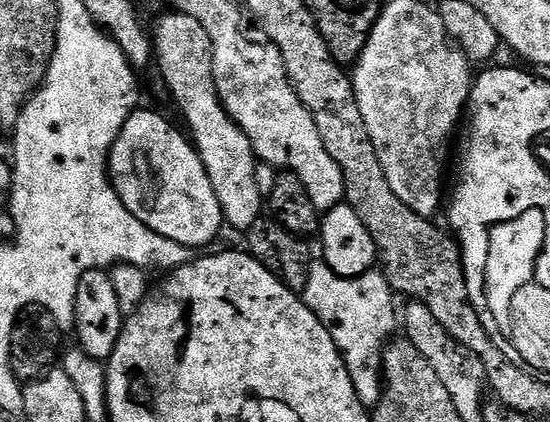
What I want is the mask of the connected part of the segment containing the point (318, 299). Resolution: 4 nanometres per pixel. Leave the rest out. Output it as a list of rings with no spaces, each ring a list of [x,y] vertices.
[[[315,260],[310,267],[304,300],[332,335],[362,405],[377,405],[382,397],[382,350],[395,336],[394,328],[400,325],[399,310],[398,313],[394,310],[396,294],[390,288],[385,272],[371,271],[359,277],[341,277],[325,261]]]

